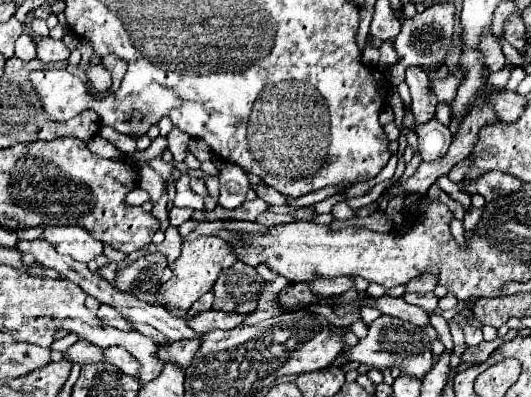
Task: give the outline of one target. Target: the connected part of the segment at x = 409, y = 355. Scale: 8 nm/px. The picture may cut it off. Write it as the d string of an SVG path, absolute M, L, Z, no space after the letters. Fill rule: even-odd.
M379 316L375 322L369 324L367 336L351 350L343 352L351 360L359 364L367 364L369 368L385 370L385 368L401 368L405 374L423 378L431 370L431 338L425 330L415 330L409 322L403 322L393 316Z

